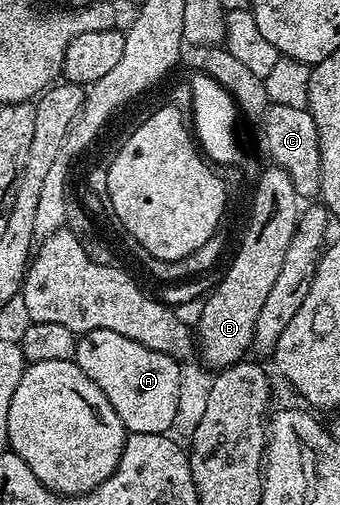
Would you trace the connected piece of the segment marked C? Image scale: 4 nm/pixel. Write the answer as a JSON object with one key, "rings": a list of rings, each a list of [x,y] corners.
{"rings":[[[270,104],[260,117],[260,124],[262,124],[262,146],[270,157],[269,161],[284,172],[288,172],[292,188],[296,188],[299,199],[313,199],[320,191],[322,169],[316,120],[312,120],[309,109],[288,107],[286,104]]]}

